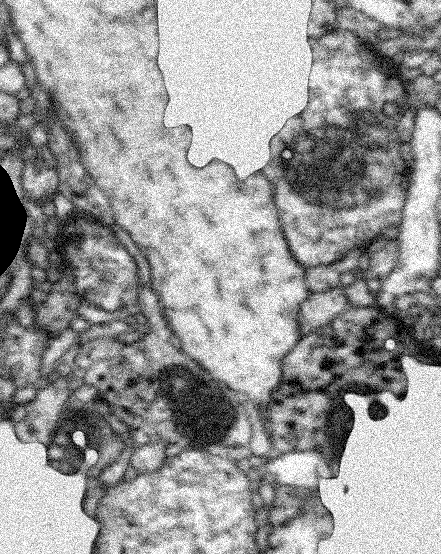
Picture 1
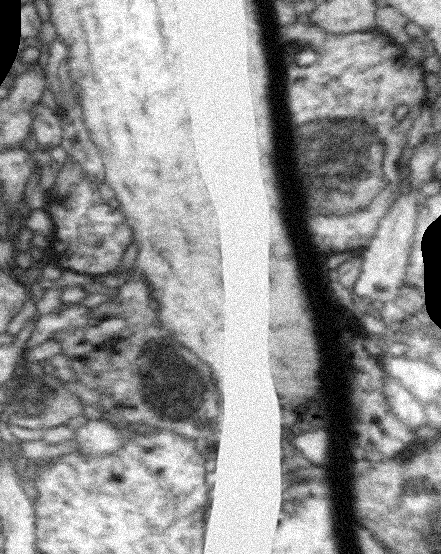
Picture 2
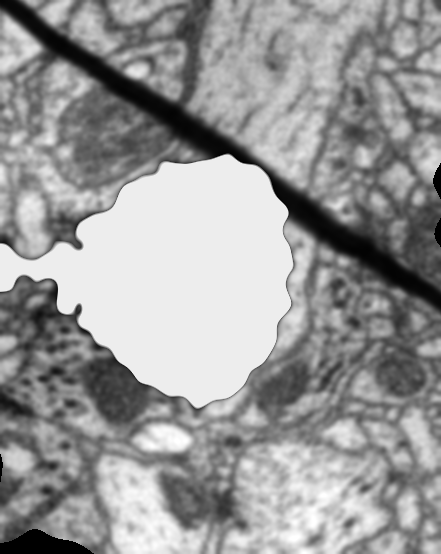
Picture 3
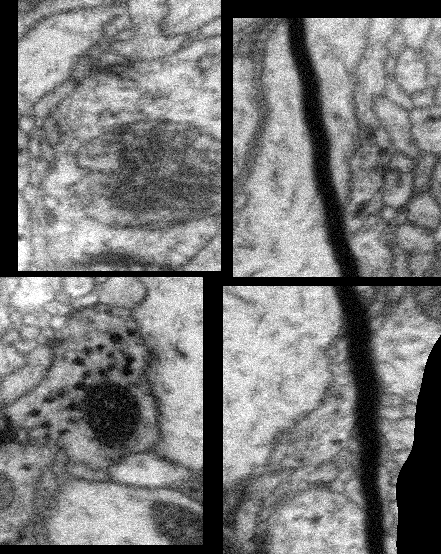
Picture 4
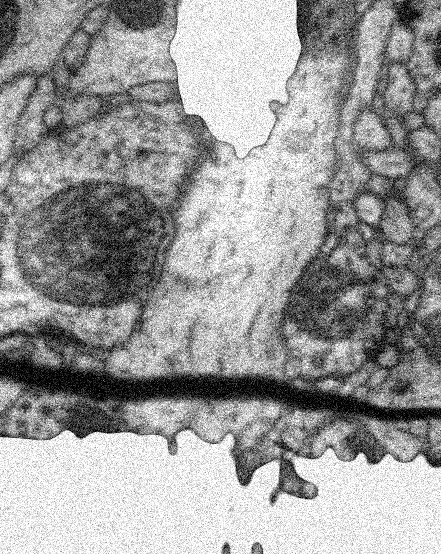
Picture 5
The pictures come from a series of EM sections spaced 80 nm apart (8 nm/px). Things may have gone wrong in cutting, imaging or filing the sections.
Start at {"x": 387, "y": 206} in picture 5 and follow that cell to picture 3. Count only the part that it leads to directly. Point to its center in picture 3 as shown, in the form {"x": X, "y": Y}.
{"x": 396, "y": 178}

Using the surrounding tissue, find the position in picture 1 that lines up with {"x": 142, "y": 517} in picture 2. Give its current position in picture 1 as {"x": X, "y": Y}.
{"x": 191, "y": 532}

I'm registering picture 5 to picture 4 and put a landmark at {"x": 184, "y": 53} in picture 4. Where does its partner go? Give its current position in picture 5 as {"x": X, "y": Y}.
{"x": 109, "y": 109}

